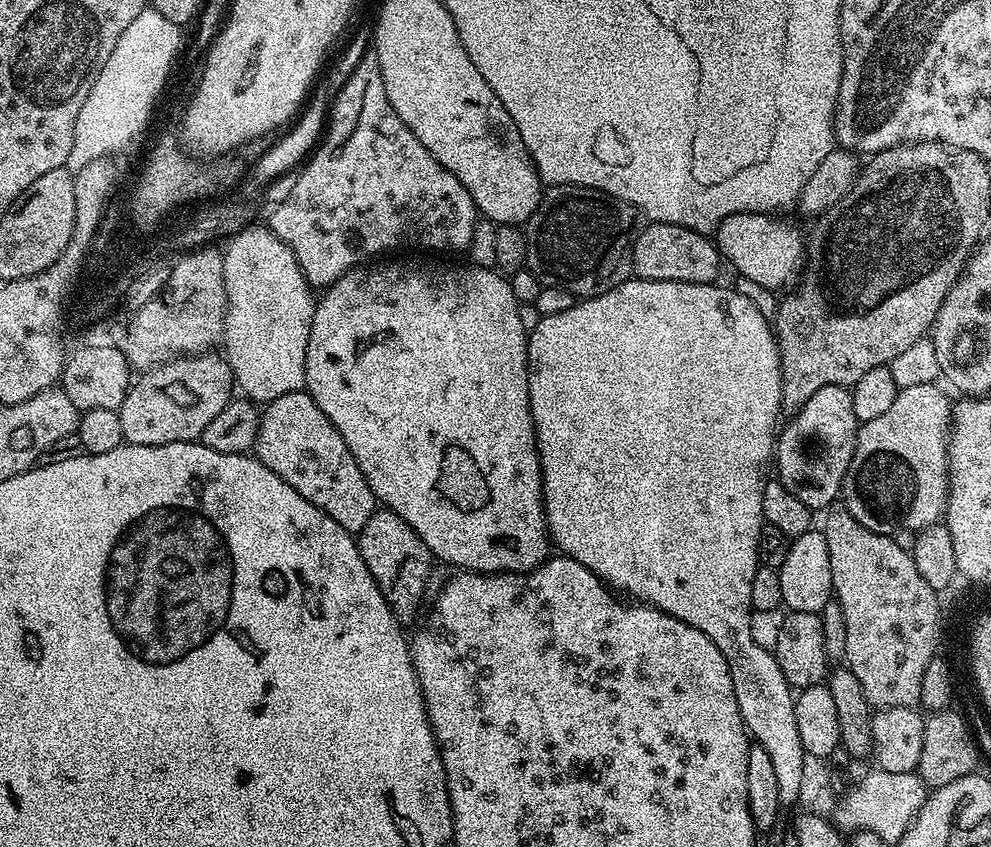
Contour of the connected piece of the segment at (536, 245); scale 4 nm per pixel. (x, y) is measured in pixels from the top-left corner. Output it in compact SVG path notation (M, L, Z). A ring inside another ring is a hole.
M558 184L549 187L540 197L538 210L534 210L534 214L527 220L526 227L523 229L523 234L526 238L526 268L537 276L542 285L558 286L562 290L571 292L573 297L603 297L605 292L619 289L620 285L625 283L633 275L632 244L636 240L636 233L638 231L636 219L638 219L638 213L634 205L628 204L624 200L615 200L613 196L608 196L604 192L598 192L595 188L579 188L578 186L570 186L569 184Z

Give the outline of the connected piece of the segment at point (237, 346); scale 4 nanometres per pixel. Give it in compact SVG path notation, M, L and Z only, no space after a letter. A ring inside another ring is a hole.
M247 226L227 241L224 252L224 281L228 309L224 315L222 352L228 361L232 378L247 399L263 406L282 394L305 391L306 346L310 342L310 326L314 318L317 297L308 279L302 274L290 246L272 232L271 227Z

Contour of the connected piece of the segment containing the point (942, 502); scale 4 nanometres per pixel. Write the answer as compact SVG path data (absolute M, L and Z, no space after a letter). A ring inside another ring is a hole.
M923 384L922 386L910 386L909 388L899 389L894 398L890 410L886 410L886 414L873 420L863 421L859 425L856 434L856 445L854 446L854 454L850 466L846 470L846 478L842 489L843 507L850 510L850 514L854 514L854 518L858 518L858 522L862 522L862 526L866 526L870 530L874 530L883 536L892 536L900 534L896 532L910 532L916 534L921 529L928 528L932 524L937 523L945 515L946 505L948 503L948 437L950 435L950 425L952 423L953 401L944 397L944 392L940 386L936 384Z

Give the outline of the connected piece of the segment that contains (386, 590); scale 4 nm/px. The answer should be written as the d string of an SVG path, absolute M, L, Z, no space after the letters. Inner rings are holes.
M377 510L366 522L366 526L358 534L358 543L362 562L366 562L366 570L378 582L378 590L382 590L382 598L392 607L392 613L400 619L401 625L408 623L416 616L420 603L424 600L424 591L428 588L428 575L432 572L434 557L428 547L418 538L418 534L398 514L387 510Z

